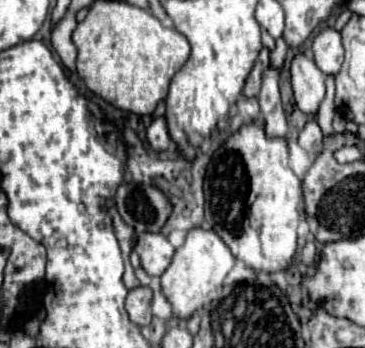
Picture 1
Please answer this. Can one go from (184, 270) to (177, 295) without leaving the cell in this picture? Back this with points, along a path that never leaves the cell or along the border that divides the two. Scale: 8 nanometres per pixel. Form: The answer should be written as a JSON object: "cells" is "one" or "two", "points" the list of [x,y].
{"cells":"one","points":[[180,283]]}

